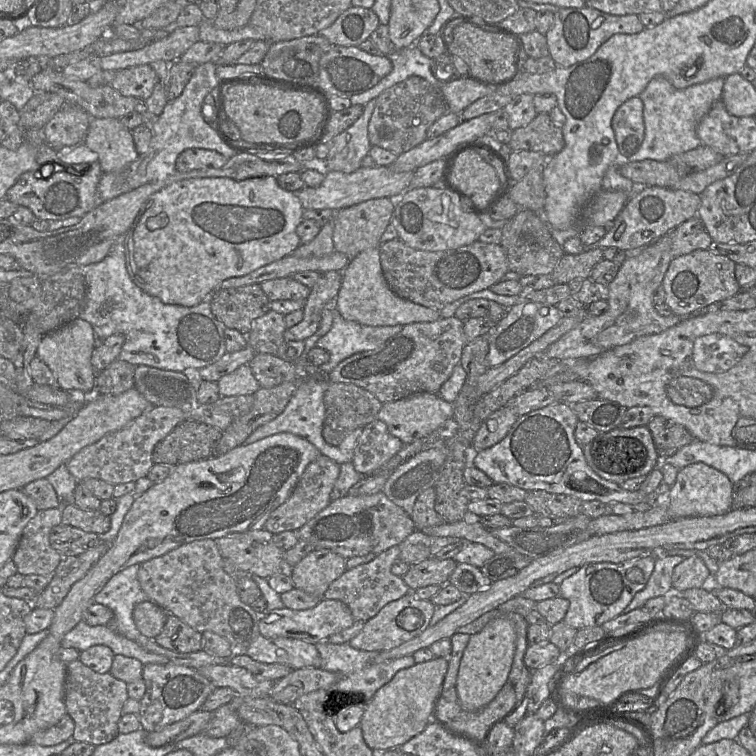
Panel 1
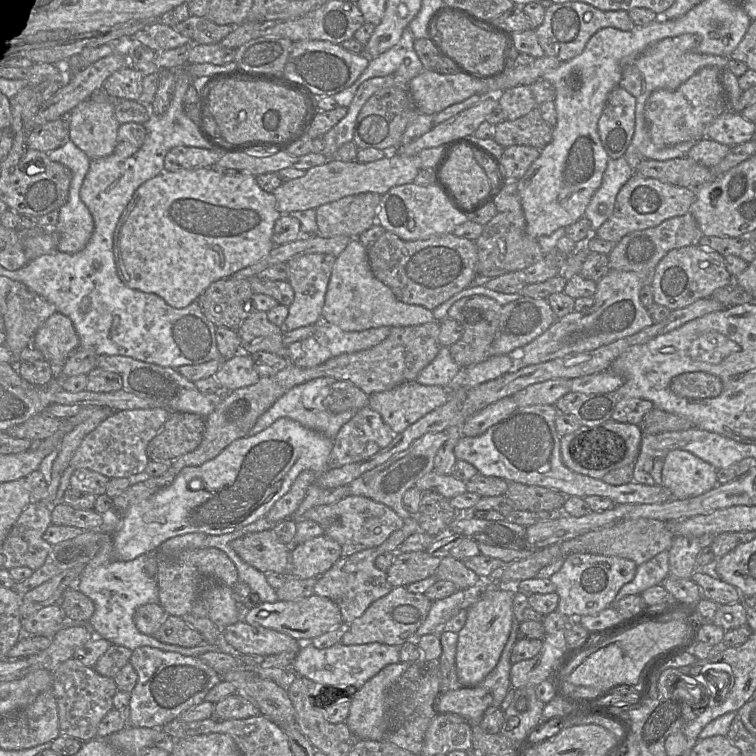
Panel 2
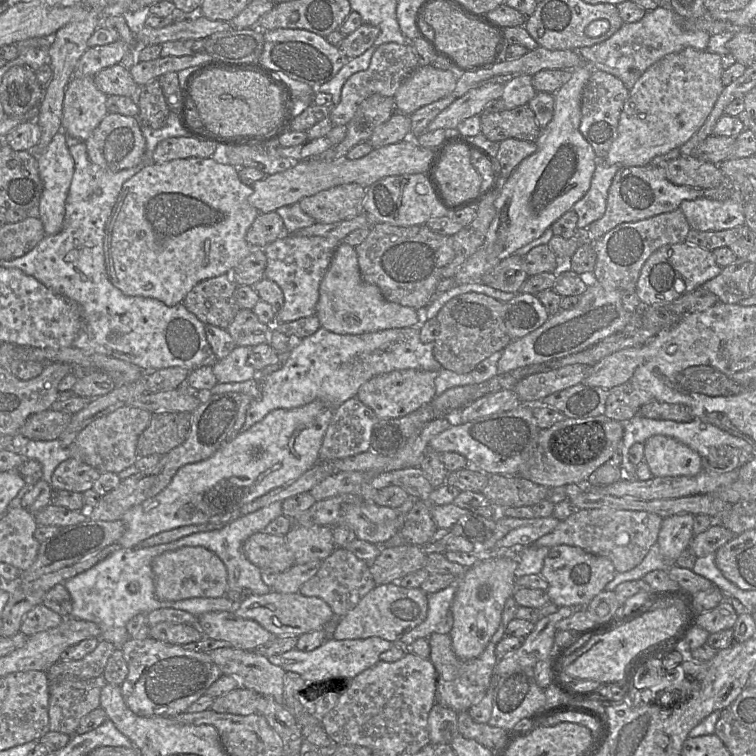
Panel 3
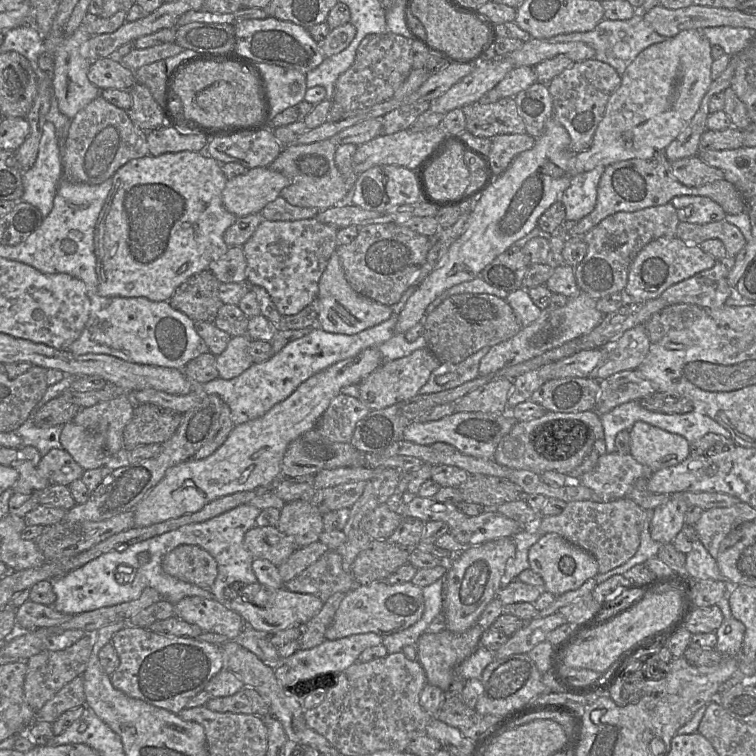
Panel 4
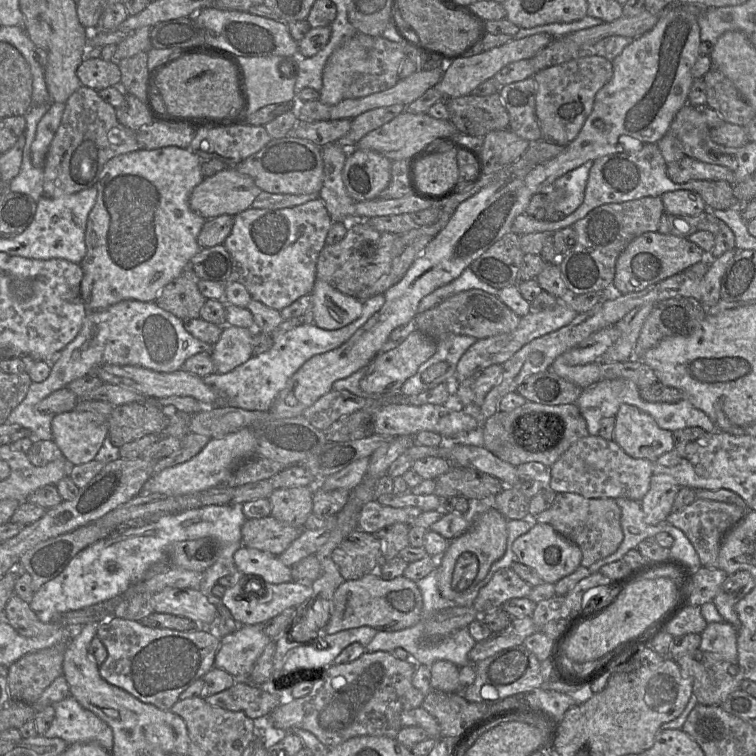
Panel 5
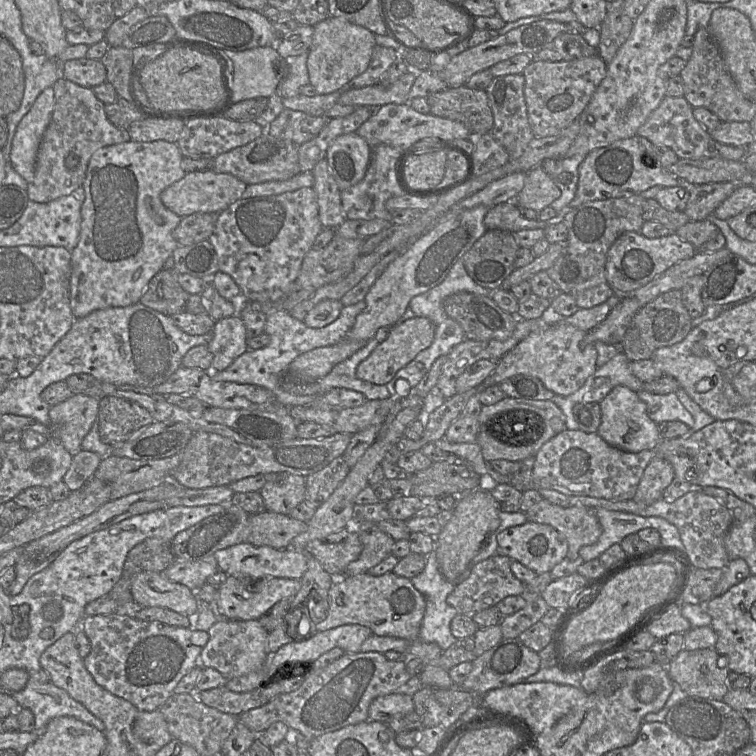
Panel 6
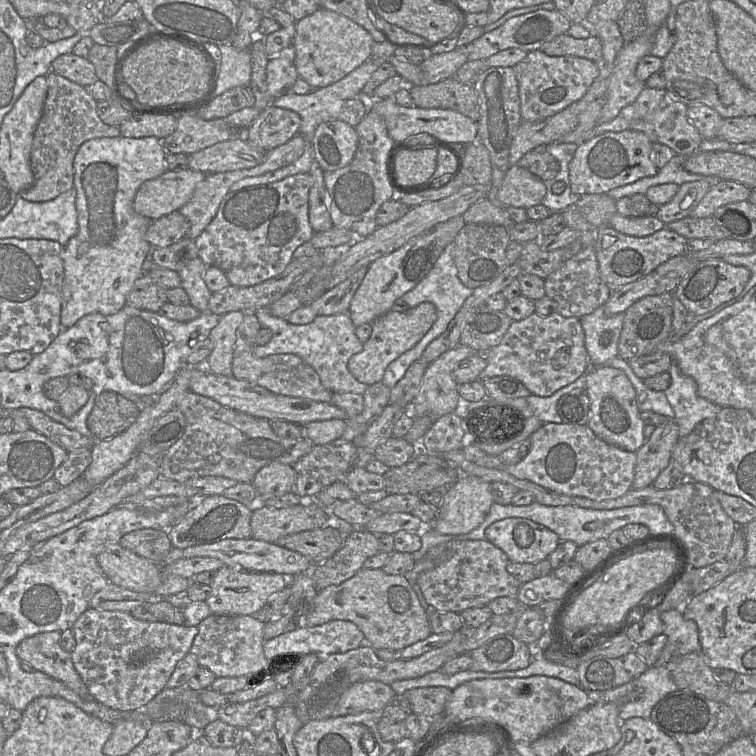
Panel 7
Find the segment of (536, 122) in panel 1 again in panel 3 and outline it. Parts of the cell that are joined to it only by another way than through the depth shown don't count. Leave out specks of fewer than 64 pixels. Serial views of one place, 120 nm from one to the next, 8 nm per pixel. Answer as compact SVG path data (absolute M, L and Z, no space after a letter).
M528 105L499 112L482 112L479 117L481 134L490 141L501 142L513 138L536 142L542 132Z

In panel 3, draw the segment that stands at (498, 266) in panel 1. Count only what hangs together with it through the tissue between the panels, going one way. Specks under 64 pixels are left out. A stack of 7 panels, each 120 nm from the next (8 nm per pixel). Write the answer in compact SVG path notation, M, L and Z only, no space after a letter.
M377 223L355 250L364 281L378 286L387 301L416 310L426 309L436 297L443 269L456 257L451 238L433 232L425 225L403 227Z

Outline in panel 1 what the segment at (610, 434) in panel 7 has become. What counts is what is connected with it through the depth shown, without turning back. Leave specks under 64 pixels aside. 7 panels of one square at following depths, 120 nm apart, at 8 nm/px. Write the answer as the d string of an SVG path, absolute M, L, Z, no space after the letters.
M702 462L689 464L678 470L676 480L669 488L669 514L672 520L686 517L716 516L725 514L733 508L735 490L736 485L734 485L723 472Z

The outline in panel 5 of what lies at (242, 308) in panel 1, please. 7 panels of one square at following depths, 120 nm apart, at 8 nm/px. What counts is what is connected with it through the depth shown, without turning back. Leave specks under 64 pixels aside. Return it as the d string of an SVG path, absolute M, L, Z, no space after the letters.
M188 267L163 287L154 302L182 320L198 318L207 300L198 289L199 280L195 272Z

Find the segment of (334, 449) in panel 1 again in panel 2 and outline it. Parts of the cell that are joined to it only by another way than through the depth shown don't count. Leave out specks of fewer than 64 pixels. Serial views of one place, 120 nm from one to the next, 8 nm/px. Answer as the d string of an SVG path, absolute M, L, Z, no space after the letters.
M323 377L293 387L258 418L247 436L253 436L265 430L276 420L284 417L292 419L310 430L322 433L333 440L340 428L347 423L356 412L348 410L343 413L334 414L326 408L324 405L324 399L327 394L326 388L334 382L336 382L334 378Z

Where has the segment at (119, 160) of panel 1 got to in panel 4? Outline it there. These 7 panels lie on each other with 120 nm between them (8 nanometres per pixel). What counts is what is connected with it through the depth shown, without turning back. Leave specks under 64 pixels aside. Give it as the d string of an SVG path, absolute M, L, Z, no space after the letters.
M84 23L67 38L53 54L52 87L59 110L70 120L91 101L101 95L101 90L87 78L91 61L83 57L80 48L89 39Z

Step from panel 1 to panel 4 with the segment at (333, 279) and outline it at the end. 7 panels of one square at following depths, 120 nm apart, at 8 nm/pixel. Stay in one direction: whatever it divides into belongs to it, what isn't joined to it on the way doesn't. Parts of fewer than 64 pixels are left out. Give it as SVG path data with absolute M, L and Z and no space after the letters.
M316 218L295 221L265 219L242 246L247 262L246 282L264 288L281 316L299 313L316 301L320 278L337 248L337 230Z

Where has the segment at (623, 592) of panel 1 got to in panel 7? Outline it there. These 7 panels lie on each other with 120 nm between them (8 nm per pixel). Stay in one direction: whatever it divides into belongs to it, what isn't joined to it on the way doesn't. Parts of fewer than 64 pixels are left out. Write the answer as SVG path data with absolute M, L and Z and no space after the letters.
M506 518L493 522L485 538L500 548L510 561L536 564L557 548L559 536L549 528L525 518Z

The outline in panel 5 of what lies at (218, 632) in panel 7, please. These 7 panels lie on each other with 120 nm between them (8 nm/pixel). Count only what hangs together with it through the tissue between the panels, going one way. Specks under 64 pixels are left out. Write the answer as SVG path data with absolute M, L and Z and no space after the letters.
M239 625L233 632L220 637L215 667L225 670L237 680L245 680L270 641L272 640L265 634L262 625Z

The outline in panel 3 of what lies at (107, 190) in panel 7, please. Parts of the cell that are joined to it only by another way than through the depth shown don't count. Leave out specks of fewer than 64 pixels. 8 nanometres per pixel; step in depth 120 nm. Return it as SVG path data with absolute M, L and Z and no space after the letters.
M183 158L165 163L152 163L142 168L138 173L127 180L121 189L118 200L112 209L106 223L104 235L104 256L108 278L111 283L127 296L143 296L155 298L167 306L182 303L187 293L200 281L229 274L253 250L247 240L246 234L260 214L249 202L252 193L251 186L244 184L238 175L238 168L211 158Z

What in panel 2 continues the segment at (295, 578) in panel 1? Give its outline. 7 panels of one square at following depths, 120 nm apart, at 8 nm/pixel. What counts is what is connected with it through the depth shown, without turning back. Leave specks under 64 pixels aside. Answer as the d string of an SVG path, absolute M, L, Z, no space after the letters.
M324 534L290 547L289 575L301 579L319 578L341 557L341 545Z

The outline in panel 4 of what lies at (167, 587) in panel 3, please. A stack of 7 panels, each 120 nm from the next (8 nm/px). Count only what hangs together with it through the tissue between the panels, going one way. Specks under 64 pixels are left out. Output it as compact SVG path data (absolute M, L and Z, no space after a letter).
M182 544L162 559L163 571L184 582L209 589L217 577L217 562L197 545Z

